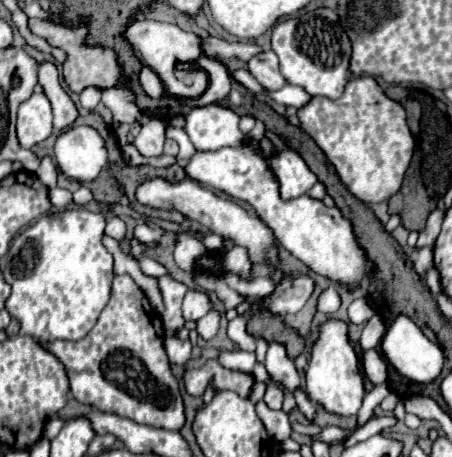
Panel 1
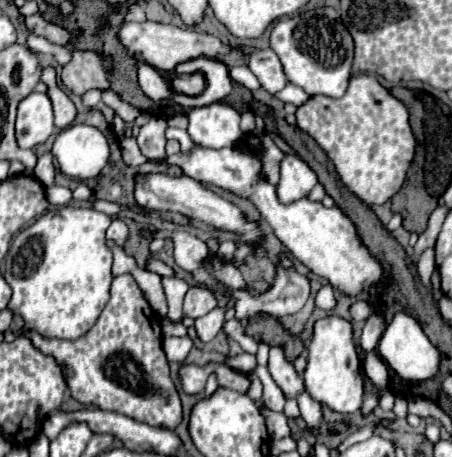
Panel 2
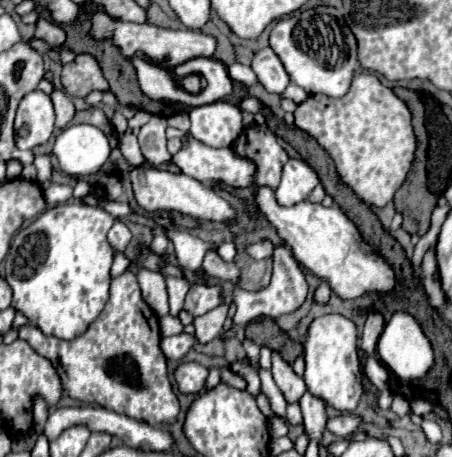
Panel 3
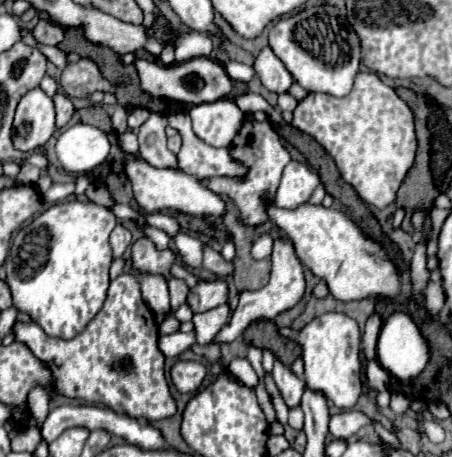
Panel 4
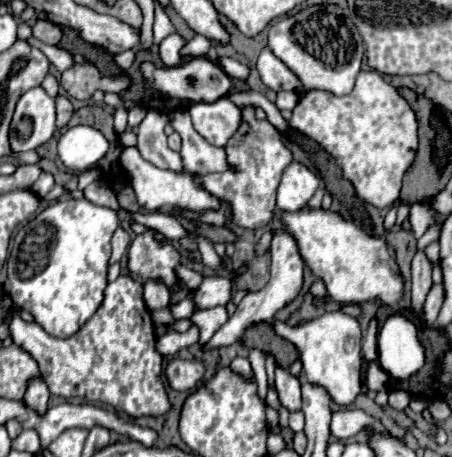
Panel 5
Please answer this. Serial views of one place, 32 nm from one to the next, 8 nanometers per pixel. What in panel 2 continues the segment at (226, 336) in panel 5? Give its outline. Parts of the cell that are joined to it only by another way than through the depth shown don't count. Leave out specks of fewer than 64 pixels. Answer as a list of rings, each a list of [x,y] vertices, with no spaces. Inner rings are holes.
[[[282,258],[276,268],[276,278],[272,280],[272,288],[266,294],[252,296],[248,292],[236,290],[236,318],[246,320],[256,314],[270,316],[286,316],[296,314],[310,296],[310,280],[302,274],[296,274],[288,258]]]

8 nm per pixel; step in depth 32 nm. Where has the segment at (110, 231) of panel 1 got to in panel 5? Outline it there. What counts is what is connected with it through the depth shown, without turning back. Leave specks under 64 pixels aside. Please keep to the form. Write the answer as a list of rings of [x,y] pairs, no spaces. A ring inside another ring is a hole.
[[[118,228],[118,230],[112,234],[112,258],[110,258],[110,264],[118,262],[118,260],[124,256],[124,252],[128,250],[128,244],[130,244],[130,242],[132,242],[130,232],[124,230],[124,228]]]

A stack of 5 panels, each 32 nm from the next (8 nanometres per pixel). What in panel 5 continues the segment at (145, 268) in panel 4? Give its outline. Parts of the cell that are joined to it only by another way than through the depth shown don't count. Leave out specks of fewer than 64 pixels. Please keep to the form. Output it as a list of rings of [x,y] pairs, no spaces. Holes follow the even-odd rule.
[[[152,232],[136,236],[128,248],[128,270],[142,282],[154,278],[166,286],[176,282],[174,268],[180,264],[180,252],[170,244],[160,244]]]

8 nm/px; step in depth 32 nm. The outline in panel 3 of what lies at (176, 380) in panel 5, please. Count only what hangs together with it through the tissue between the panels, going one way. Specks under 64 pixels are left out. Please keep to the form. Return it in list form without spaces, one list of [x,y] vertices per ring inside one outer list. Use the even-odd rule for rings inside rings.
[[[182,362],[176,370],[176,382],[180,392],[186,394],[198,394],[204,388],[208,376],[208,368],[196,364],[196,362]]]

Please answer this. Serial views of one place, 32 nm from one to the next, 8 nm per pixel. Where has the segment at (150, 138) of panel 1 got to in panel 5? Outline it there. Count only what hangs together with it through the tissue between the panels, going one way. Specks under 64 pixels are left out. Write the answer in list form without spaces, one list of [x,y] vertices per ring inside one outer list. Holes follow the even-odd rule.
[[[150,110],[148,116],[142,120],[142,124],[138,126],[138,150],[150,164],[182,172],[180,154],[166,146],[164,131],[167,124],[162,114]]]

